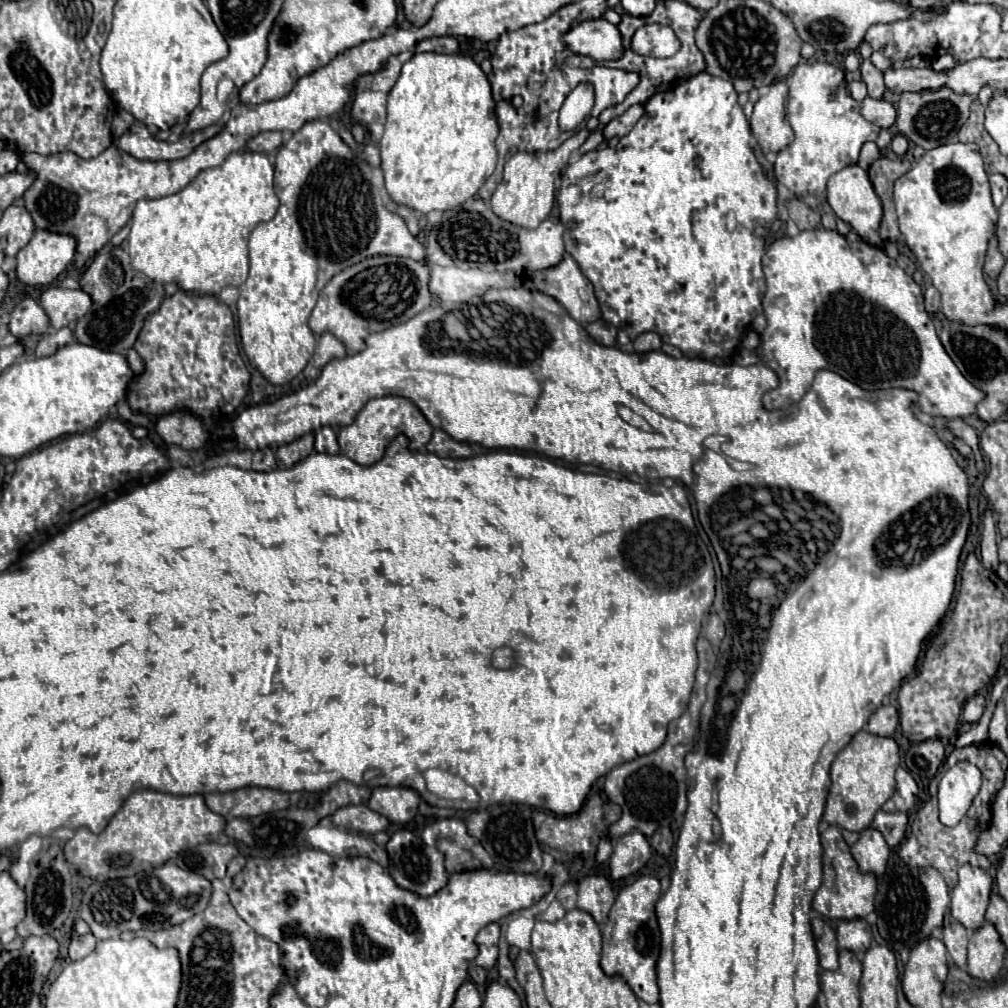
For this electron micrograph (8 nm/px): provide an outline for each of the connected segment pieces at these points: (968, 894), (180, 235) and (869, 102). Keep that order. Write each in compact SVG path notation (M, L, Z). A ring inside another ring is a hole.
M962 865L958 877L958 885L950 893L952 917L968 931L978 931L986 923L984 913L990 903L994 879L988 871L972 865Z
M234 151L228 155L228 159L218 165L218 167L212 167L212 169L204 169L196 175L196 179L192 183L188 183L182 191L174 193L174 195L168 195L168 197L160 197L160 199L152 199L152 201L138 201L136 209L134 209L134 217L132 217L132 229L130 229L130 237L124 241L121 245L123 249L126 249L132 257L132 265L142 271L148 279L156 281L156 283L176 283L182 291L194 291L194 293L206 293L206 295L218 295L224 287L232 285L232 287L240 287L246 277L248 277L248 237L252 233L252 229L258 225L258 223L264 223L264 221L270 221L276 211L278 211L278 197L274 193L274 185L272 185L272 179L274 179L274 167L272 163L268 161L268 157L264 153L254 153L254 151Z
M866 97L862 103L860 103L860 113L866 121L878 125L878 127L892 127L894 121L896 121L896 109L884 101L884 99L872 99L872 97Z

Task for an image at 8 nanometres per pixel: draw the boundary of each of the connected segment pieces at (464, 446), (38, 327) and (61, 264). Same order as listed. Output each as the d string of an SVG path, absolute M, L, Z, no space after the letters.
M434 429L434 435L432 435L430 443L426 445L426 449L438 457L470 457L472 455L470 443L454 441L442 429Z
M24 299L16 303L8 327L10 327L10 333L16 335L18 339L26 335L42 335L50 329L50 319L46 311L38 305L38 301Z
M36 229L30 243L16 255L16 275L24 285L50 285L72 261L76 239L46 229Z

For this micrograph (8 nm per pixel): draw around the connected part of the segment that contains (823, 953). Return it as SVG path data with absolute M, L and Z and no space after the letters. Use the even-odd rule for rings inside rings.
M814 917L812 931L814 931L814 939L816 939L820 967L828 969L828 971L838 969L838 943L836 943L834 929L822 917Z

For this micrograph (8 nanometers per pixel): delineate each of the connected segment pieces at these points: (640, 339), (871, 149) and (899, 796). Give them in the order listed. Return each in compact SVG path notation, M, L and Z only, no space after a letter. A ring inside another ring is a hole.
M642 333L636 337L634 341L634 351L636 353L644 353L644 351L656 351L662 347L662 339L658 337L658 333Z
M868 141L868 143L864 143L864 145L862 145L858 165L860 165L862 169L868 169L868 167L878 159L878 157L880 157L880 149L878 149L878 145L876 145L876 143L872 143L872 141Z
M898 767L896 771L896 795L892 797L894 805L898 811L910 811L916 805L916 781L912 779L912 775L908 771L904 771L902 767Z

